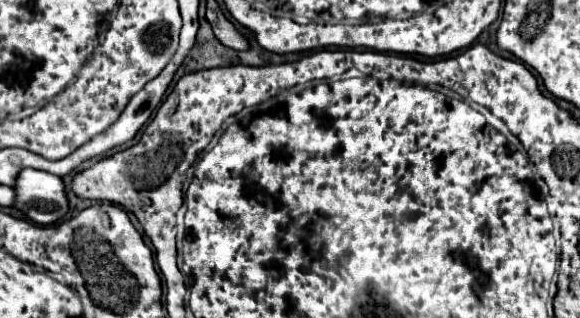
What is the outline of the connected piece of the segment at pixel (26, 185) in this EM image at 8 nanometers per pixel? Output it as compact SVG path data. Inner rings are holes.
M22 169L16 179L16 205L38 225L52 225L68 213L68 193L62 177L38 171Z

